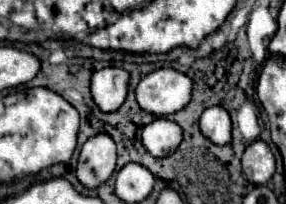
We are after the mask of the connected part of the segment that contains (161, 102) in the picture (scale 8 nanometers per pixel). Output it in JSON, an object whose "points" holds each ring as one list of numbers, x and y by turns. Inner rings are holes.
{"points":[[174,69,148,73,136,87,136,101,142,111,154,117,166,117,186,107,190,101,192,81]]}

